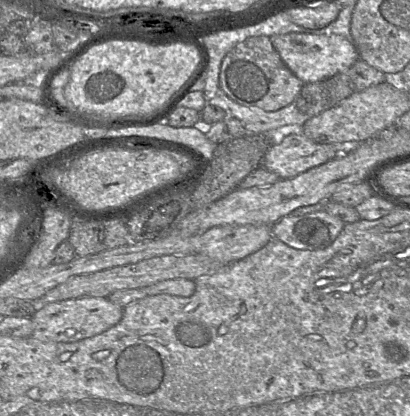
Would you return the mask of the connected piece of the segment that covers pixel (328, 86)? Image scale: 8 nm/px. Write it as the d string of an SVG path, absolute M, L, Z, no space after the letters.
M358 59L350 68L318 82L305 83L294 102L306 116L313 117L350 95L387 80L379 69Z

